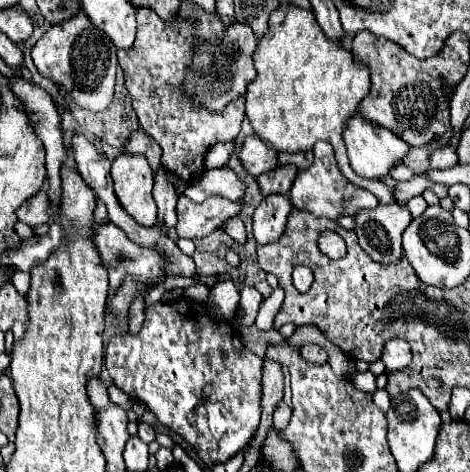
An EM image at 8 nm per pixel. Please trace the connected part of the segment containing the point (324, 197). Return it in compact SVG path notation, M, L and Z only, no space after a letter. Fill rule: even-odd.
M322 140L314 148L314 162L306 170L298 172L294 186L290 190L290 200L292 200L294 208L298 208L298 210L308 210L314 216L326 216L332 220L338 218L340 214L354 216L360 208L376 208L378 206L378 200L372 192L358 188L356 184L352 184L350 180L346 180L342 176L338 164L336 164L336 156L332 152L332 146L328 142L322 142ZM322 156L328 156L328 166L324 166Z

